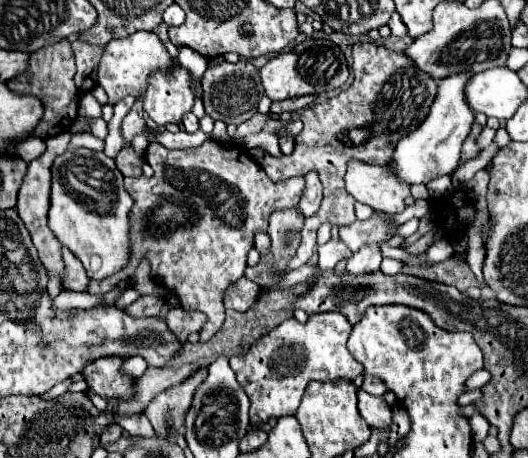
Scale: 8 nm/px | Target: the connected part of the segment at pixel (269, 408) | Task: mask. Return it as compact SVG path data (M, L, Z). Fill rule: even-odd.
M338 312L310 314L308 322L304 324L300 324L296 318L288 318L270 334L256 340L246 354L234 354L230 358L230 368L250 398L252 424L266 422L270 416L294 414L308 382L312 380L352 382L356 376L360 376L364 370L346 348L350 332L352 324Z

